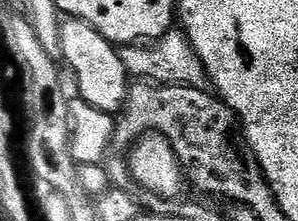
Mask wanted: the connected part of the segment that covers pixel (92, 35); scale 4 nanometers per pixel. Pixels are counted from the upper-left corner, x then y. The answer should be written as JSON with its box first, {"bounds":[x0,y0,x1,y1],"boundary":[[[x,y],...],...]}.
{"bounds":[61,17,130,115],"boundary":[[[66,17],[61,23],[61,58],[69,65],[77,81],[76,93],[84,102],[112,115],[124,107],[129,97],[130,74],[125,71],[120,49],[108,42],[94,26],[82,18]]]}

